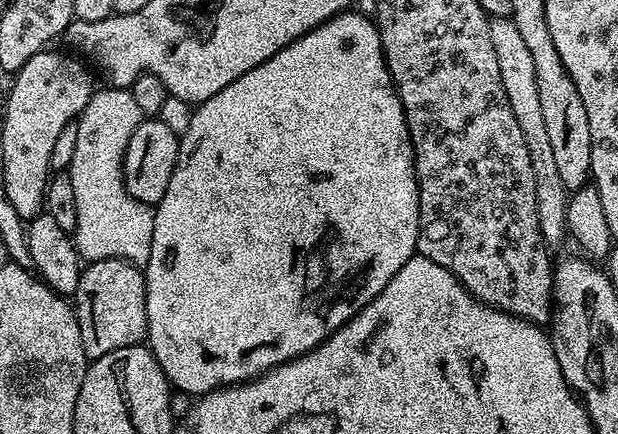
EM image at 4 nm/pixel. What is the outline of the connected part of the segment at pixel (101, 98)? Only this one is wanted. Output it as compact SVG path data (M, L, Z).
M106 85L92 90L85 109L77 120L77 146L73 161L65 174L73 181L73 198L77 204L77 225L73 232L80 260L96 263L102 259L124 259L136 267L146 268L153 249L155 212L134 199L125 189L123 162L129 137L145 116L125 87Z

